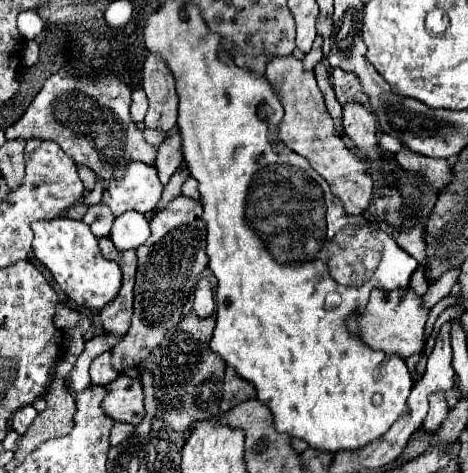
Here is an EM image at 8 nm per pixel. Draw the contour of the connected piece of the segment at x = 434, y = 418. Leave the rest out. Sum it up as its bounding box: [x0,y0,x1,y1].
[423,391,449,431]

